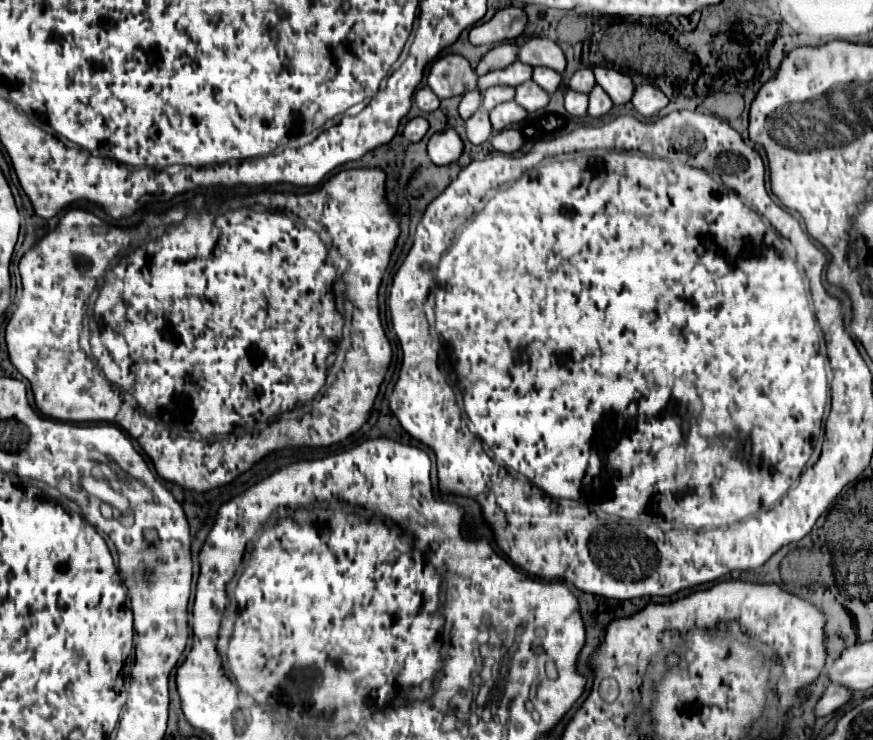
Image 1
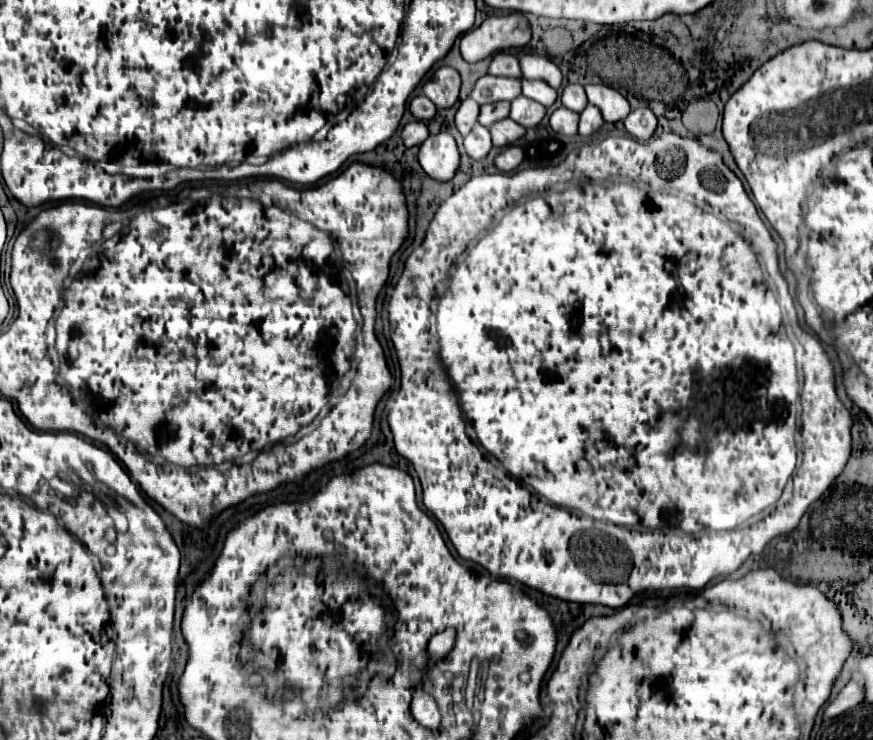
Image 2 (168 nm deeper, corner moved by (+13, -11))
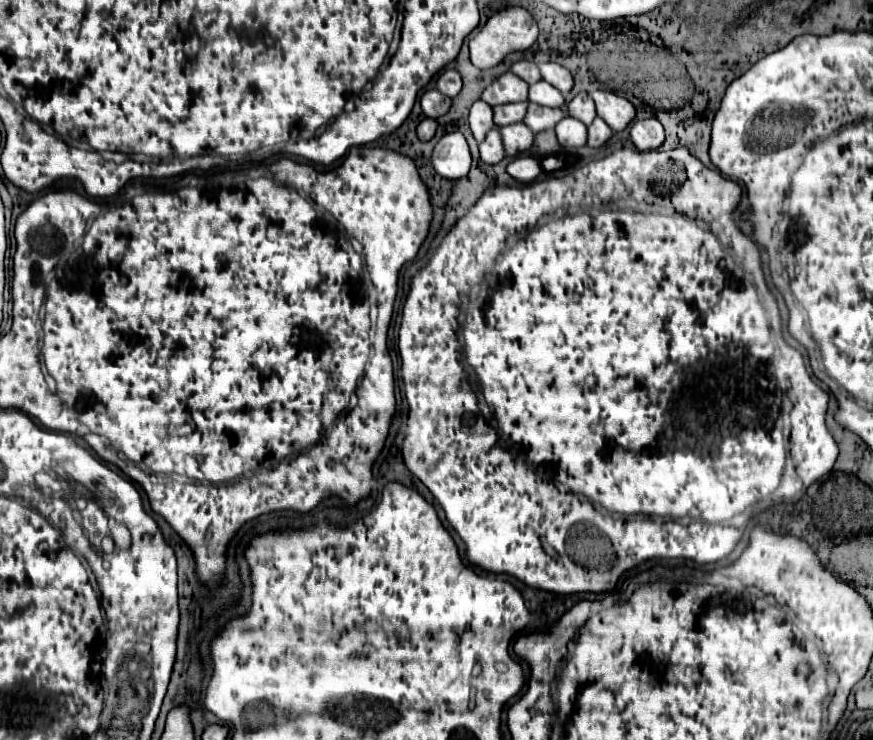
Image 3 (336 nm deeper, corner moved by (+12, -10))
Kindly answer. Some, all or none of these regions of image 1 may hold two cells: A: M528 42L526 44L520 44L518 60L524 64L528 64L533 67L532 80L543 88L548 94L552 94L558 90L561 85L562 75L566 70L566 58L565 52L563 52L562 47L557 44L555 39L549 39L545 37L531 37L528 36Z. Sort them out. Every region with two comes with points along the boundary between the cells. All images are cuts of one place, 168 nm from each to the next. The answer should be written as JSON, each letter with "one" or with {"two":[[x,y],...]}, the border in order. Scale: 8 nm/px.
{"A":{"two":[[533,67],[550,67],[560,73]]}}

